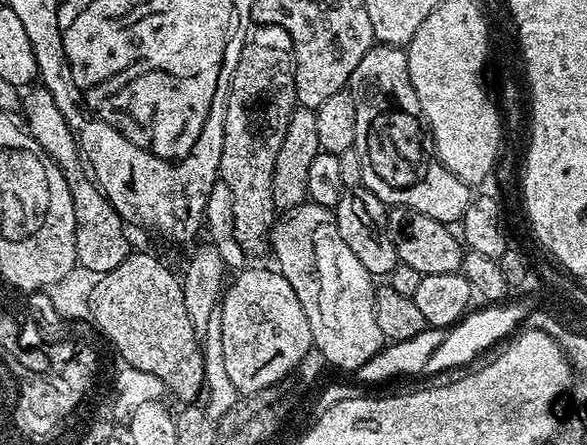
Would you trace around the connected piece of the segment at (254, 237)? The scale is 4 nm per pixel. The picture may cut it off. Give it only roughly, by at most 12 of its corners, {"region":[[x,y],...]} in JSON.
{"region":[[253,27],[219,174],[234,238],[270,248],[274,162],[297,107],[290,34]]}

